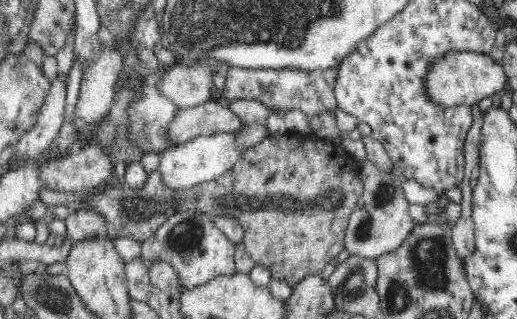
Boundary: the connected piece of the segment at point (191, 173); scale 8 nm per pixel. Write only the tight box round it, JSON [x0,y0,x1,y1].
[160,132,241,189]

